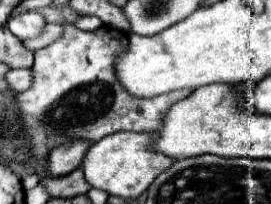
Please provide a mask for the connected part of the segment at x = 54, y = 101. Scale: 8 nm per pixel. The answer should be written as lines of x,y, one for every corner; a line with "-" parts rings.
64,24
64,36
34,54
34,84
30,90
18,94
16,106
20,108
20,120
24,122
26,136
30,138
30,148
36,158
44,158
54,146
60,146
72,138
84,138
98,142
100,138
130,130
130,132
156,132
162,126
164,114
174,102
184,100
192,90
174,90
168,94
158,94
156,98
136,98
124,90
116,76
116,58
128,48
128,34
112,26
102,26
94,32
82,32
72,24

